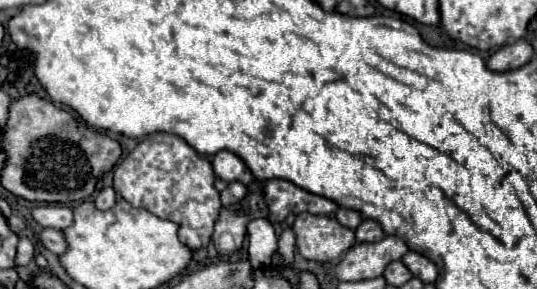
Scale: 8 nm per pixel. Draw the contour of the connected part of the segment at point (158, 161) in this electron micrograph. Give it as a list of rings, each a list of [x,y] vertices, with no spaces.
[[[152,133],[138,143],[138,147],[114,169],[114,189],[120,197],[124,197],[134,207],[144,207],[146,211],[154,213],[160,219],[168,219],[180,225],[180,241],[186,243],[190,249],[202,249],[208,245],[212,235],[214,219],[220,211],[220,193],[214,187],[214,169],[208,159],[198,155],[186,141],[182,141],[176,135],[168,133]]]

